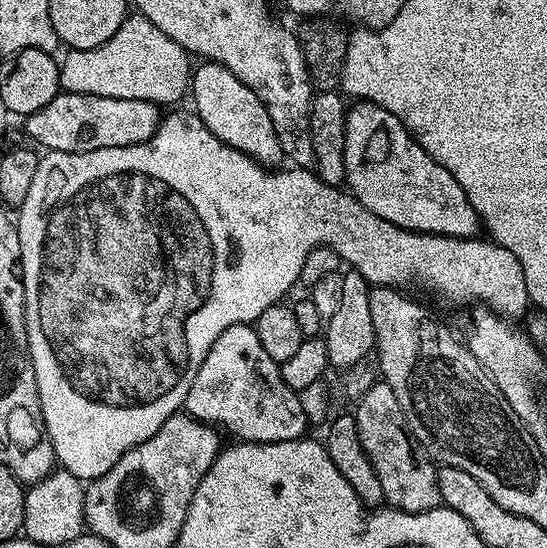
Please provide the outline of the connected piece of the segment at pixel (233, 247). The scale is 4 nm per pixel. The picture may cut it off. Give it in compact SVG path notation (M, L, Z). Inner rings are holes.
M190 110L187 111L175 111L168 119L166 116L166 118L160 122L158 129L153 133L153 137L149 137L145 142L138 143L137 145L129 145L128 147L106 147L105 149L97 149L96 151L47 151L46 154L40 158L39 164L37 165L37 174L33 177L33 186L29 188L29 197L25 197L25 201L17 209L17 226L19 228L19 253L17 259L21 264L21 278L23 281L23 320L27 322L27 350L31 356L33 373L37 377L37 393L39 394L39 408L43 414L43 429L47 432L48 439L51 440L51 447L55 451L55 458L58 466L62 468L62 470L73 473L77 478L84 481L96 479L105 473L109 473L109 469L113 469L113 465L117 465L117 461L129 449L133 449L141 441L153 437L153 433L157 433L157 429L161 429L163 422L165 422L169 416L176 414L176 412L186 404L187 394L193 385L193 377L197 377L197 369L201 369L201 361L205 361L205 353L209 353L213 341L217 341L217 337L221 337L221 333L233 325L241 325L242 323L248 325L254 324L255 319L261 317L261 313L265 313L265 309L269 309L274 303L280 302L280 300L284 298L283 294L285 294L291 286L296 286L296 284L299 283L299 274L305 265L305 257L309 257L309 253L314 247L329 247L333 249L338 253L340 260L342 260L348 268L359 271L361 277L365 277L368 284L371 285L398 288L401 285L399 283L416 275L419 279L431 279L432 289L445 299L456 299L459 303L471 303L470 305L486 305L490 307L491 310L508 317L522 316L524 312L528 310L529 296L527 294L527 286L525 285L525 273L521 273L521 265L517 261L517 257L513 257L513 253L509 253L509 249L500 247L498 243L488 241L486 238L483 240L483 237L458 239L457 237L449 237L448 235L430 235L429 233L421 233L420 231L406 231L405 229L401 229L397 225L393 225L389 221L377 217L377 213L365 209L365 205L361 205L359 200L346 190L325 185L319 180L319 176L310 170L268 170L262 163L255 162L255 160L248 157L245 153L241 153L237 149L225 145L225 141L221 141L216 137L216 135L199 120L198 115L192 113Z

